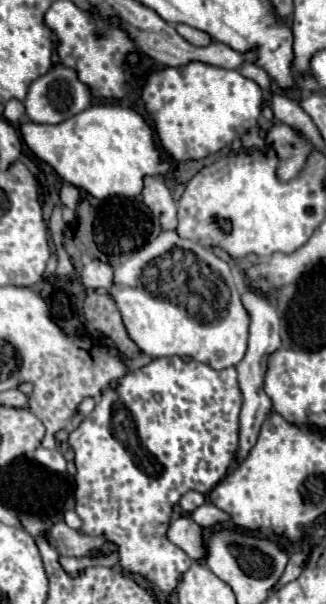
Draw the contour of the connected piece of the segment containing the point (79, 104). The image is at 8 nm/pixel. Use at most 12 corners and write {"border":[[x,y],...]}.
{"border":[[64,64],[30,84],[26,118],[60,124],[86,110],[90,86]]}

